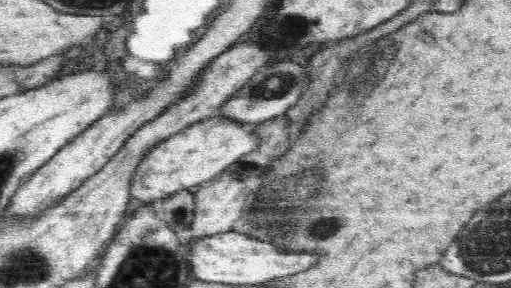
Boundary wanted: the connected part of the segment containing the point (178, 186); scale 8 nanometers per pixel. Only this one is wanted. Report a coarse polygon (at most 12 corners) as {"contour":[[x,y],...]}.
{"contour":[[208,117],[158,142],[130,194],[152,204],[258,148],[252,124]]}

